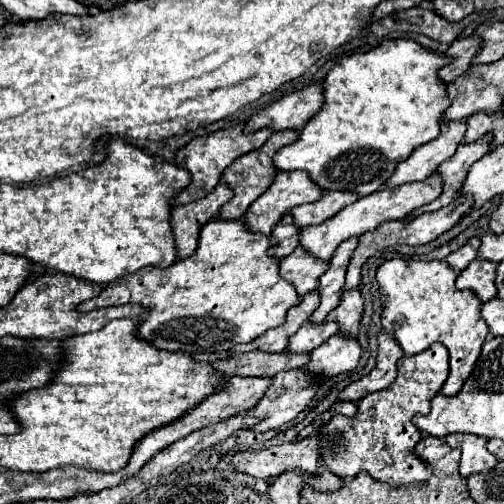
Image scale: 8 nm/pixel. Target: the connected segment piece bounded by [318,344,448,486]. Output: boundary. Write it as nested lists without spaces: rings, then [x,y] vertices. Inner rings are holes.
[[[434,344],[432,348],[424,350],[416,356],[404,356],[398,360],[398,378],[388,390],[372,392],[358,400],[358,412],[356,416],[348,418],[342,414],[332,416],[332,420],[324,426],[320,426],[318,438],[320,438],[320,462],[338,478],[354,478],[360,470],[370,472],[370,476],[378,482],[386,482],[390,486],[402,486],[416,480],[428,480],[430,468],[420,462],[414,456],[414,446],[420,440],[420,430],[412,424],[414,414],[428,414],[430,412],[430,400],[440,392],[444,380],[448,376],[448,350],[442,344]]]

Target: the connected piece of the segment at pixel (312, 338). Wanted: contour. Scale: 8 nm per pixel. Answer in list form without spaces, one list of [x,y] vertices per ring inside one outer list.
[[[304,324],[294,336],[290,336],[288,346],[284,350],[284,354],[308,354],[312,352],[312,348],[318,348],[320,344],[324,344],[324,340],[328,340],[332,334],[336,334],[338,328],[336,324]]]

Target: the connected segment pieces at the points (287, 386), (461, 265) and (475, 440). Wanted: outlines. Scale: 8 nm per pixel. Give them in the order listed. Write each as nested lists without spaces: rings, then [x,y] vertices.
[[[304,370],[280,372],[272,376],[272,384],[264,392],[262,400],[250,410],[250,414],[260,418],[260,422],[248,430],[264,432],[292,422],[318,390],[318,386],[310,384],[308,378],[310,376]]]
[[[470,238],[462,248],[448,254],[446,262],[454,268],[454,272],[462,272],[478,256],[478,248],[480,248],[480,238]]]
[[[450,434],[444,438],[450,448],[458,448],[462,452],[460,458],[460,474],[470,476],[474,472],[490,470],[496,466],[496,456],[488,452],[486,438],[476,434]]]

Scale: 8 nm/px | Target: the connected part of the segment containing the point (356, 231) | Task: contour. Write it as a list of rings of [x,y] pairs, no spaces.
[[[436,174],[428,176],[428,180],[424,180],[424,182],[402,184],[398,188],[382,188],[382,190],[370,194],[370,196],[358,198],[354,204],[346,206],[344,210],[340,210],[330,220],[322,222],[318,226],[308,226],[308,228],[300,230],[298,244],[308,254],[312,254],[312,256],[316,256],[320,260],[330,260],[340,242],[344,242],[344,240],[348,240],[352,236],[362,236],[366,232],[372,232],[384,222],[402,220],[402,218],[408,216],[408,212],[412,212],[412,208],[420,208],[420,204],[428,204],[428,200],[434,200],[436,196],[440,196],[440,180],[436,180]]]

